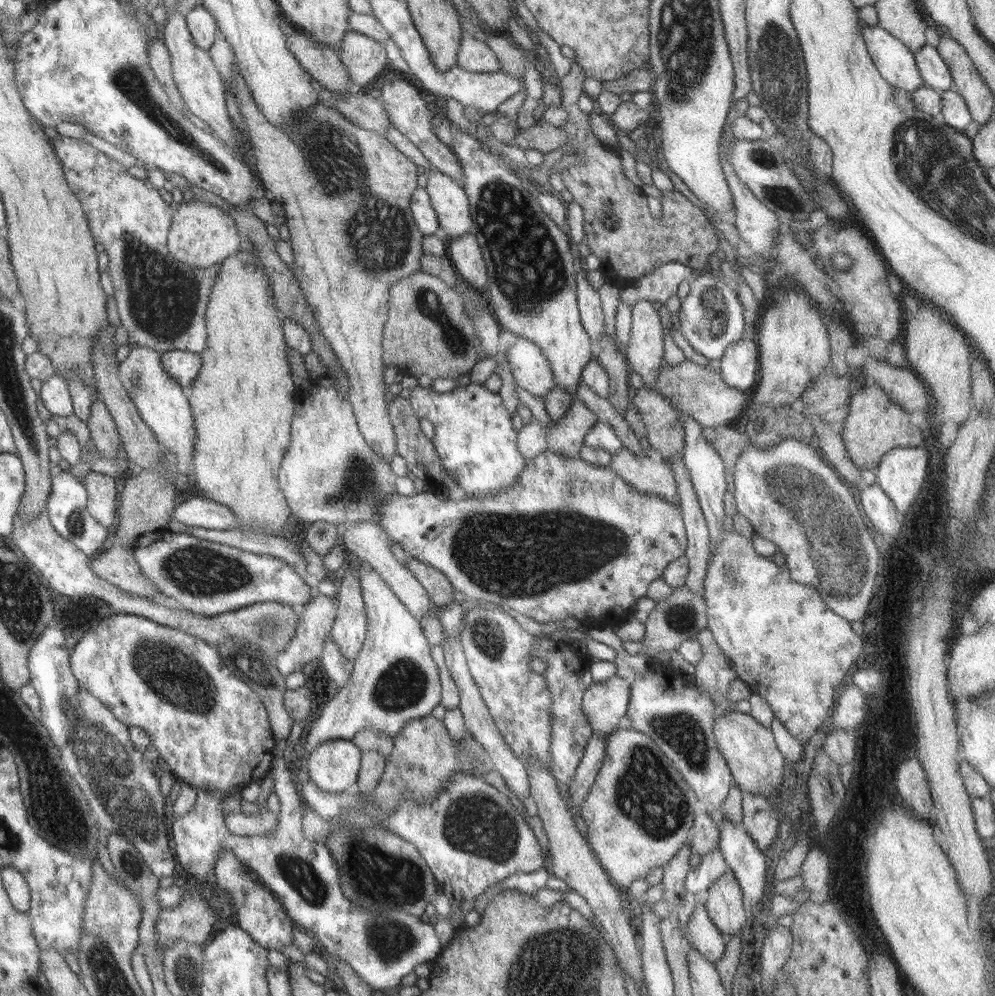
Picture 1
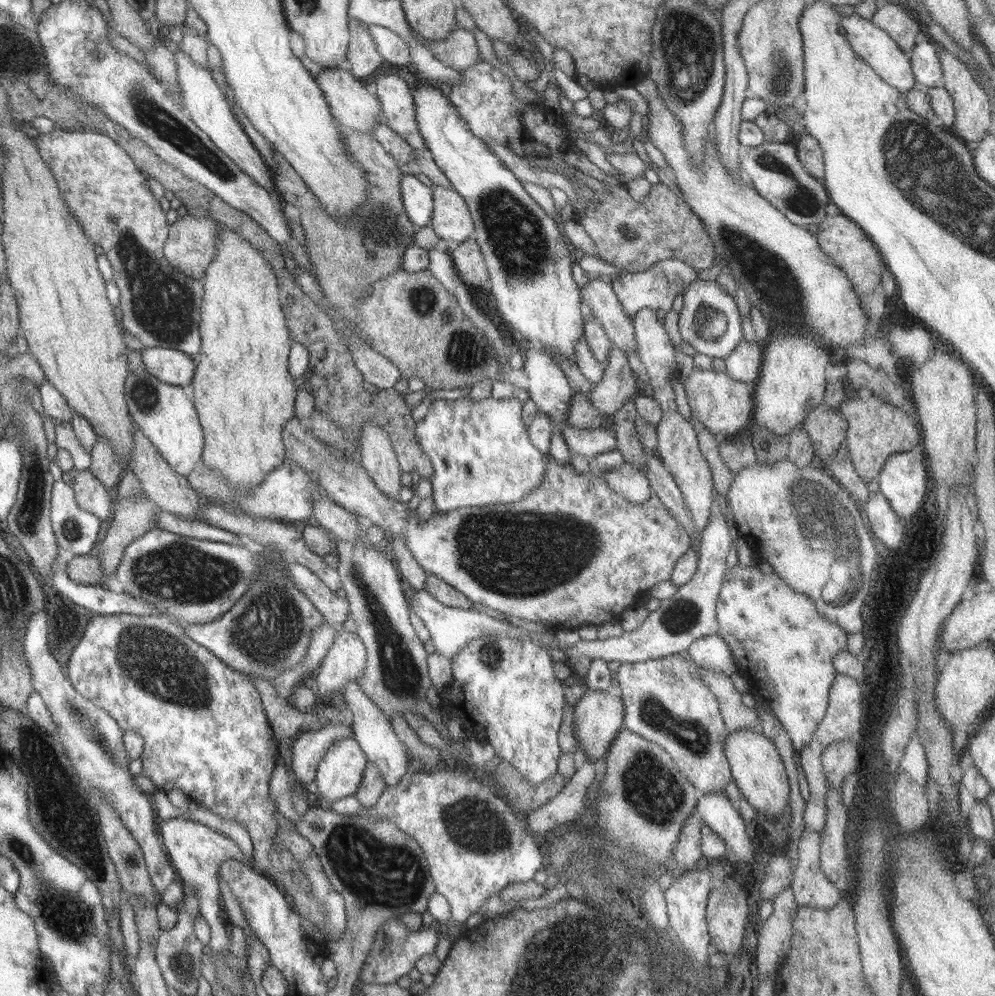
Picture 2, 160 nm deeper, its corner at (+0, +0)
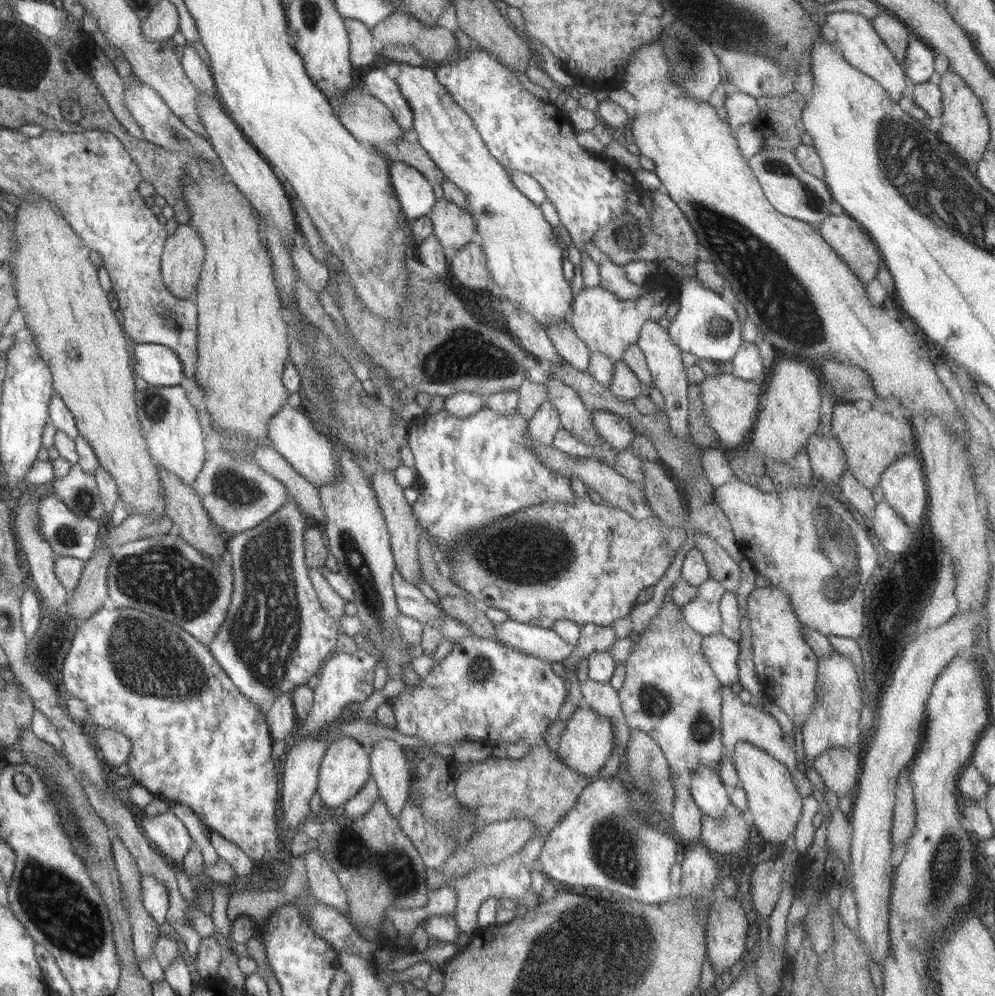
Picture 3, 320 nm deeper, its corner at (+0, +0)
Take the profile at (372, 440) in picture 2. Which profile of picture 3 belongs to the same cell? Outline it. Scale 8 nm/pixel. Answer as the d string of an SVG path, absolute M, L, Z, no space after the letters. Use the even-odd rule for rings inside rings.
M383 468L376 474L372 475L372 485L376 491L376 496L379 497L382 505L384 516L390 529L392 548L395 551L396 564L398 565L399 573L404 577L406 582L418 586L422 574L420 572L420 561L418 561L418 538L420 528L417 524L417 518L413 514L412 505L405 499L403 488L396 481L396 476L393 470Z

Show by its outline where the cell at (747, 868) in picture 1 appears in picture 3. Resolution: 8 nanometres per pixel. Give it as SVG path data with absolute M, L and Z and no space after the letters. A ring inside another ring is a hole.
M698 767L690 772L691 797L702 811L703 816L724 818L731 804L729 789L722 782L717 770Z

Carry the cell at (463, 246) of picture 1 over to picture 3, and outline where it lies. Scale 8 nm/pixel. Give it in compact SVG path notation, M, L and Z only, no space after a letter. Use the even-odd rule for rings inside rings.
M469 243L455 253L449 270L458 284L468 288L486 288L491 274L486 266L486 255L481 246Z

